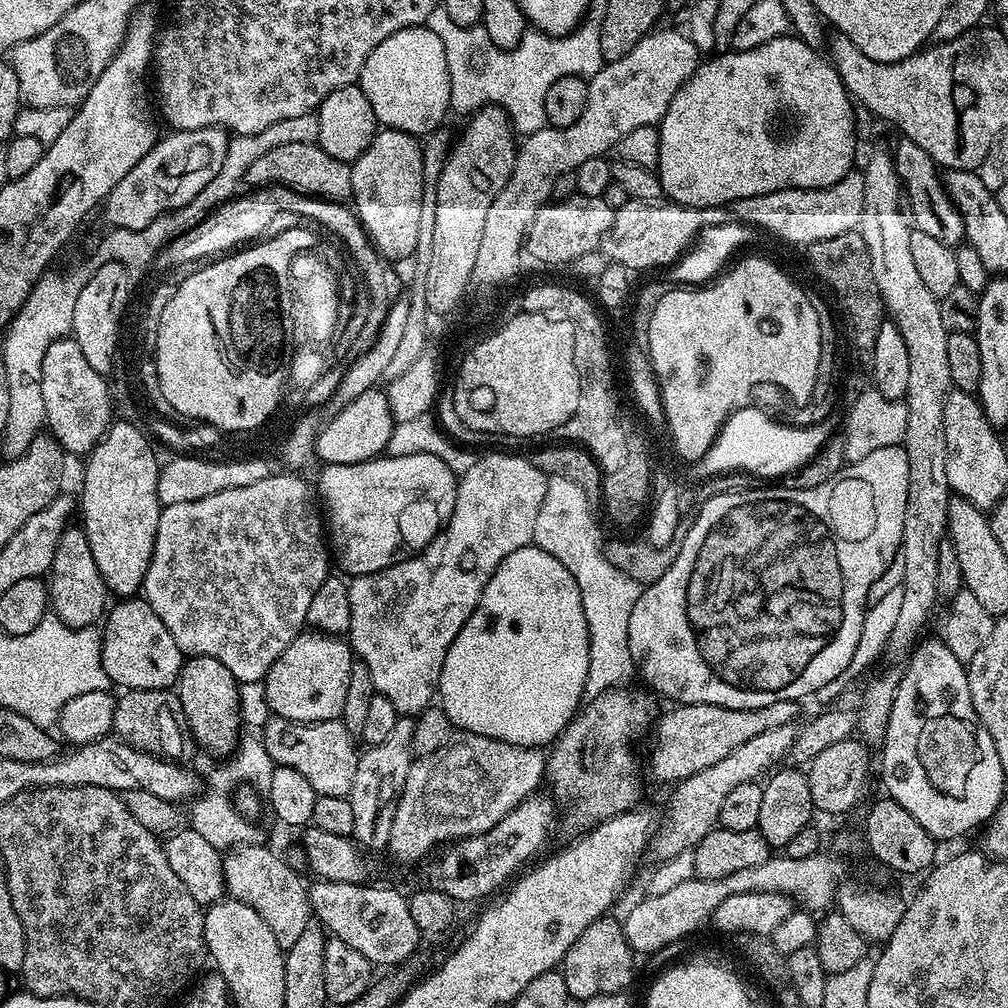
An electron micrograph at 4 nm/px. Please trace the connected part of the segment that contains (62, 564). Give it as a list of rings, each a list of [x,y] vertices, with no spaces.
[[[70,526],[58,540],[58,550],[54,550],[54,562],[46,576],[48,586],[48,599],[50,612],[57,616],[63,627],[79,630],[99,625],[106,615],[106,609],[110,604],[110,593],[104,584],[102,574],[98,574],[98,565],[94,562],[94,553],[90,551],[90,542],[86,538],[83,527]]]

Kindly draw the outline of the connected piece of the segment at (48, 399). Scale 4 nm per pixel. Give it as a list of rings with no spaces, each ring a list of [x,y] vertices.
[[[71,338],[53,342],[50,350],[46,350],[46,358],[42,358],[42,402],[46,402],[44,418],[47,431],[64,447],[65,453],[72,455],[73,452],[80,458],[87,457],[96,443],[108,433],[108,428],[114,422],[114,409],[108,381],[98,370],[94,370],[94,366],[90,366],[90,362],[86,362],[78,342]]]

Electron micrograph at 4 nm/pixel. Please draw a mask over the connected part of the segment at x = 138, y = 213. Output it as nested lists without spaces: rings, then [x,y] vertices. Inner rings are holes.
[[[225,129],[172,130],[167,134],[169,136],[161,135],[146,158],[142,158],[142,162],[138,162],[138,166],[134,166],[134,170],[130,170],[114,190],[110,190],[102,205],[102,213],[112,228],[142,230],[150,226],[150,222],[165,212],[175,212],[191,204],[203,188],[210,186],[218,170],[222,170],[230,139]]]

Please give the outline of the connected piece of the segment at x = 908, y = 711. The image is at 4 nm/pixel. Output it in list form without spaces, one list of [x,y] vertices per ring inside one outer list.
[[[921,639],[915,645],[912,657],[908,660],[908,665],[902,668],[900,685],[894,694],[894,706],[890,710],[890,722],[886,726],[886,734],[882,741],[882,749],[880,760],[878,756],[878,776],[884,779],[884,788],[887,795],[894,802],[898,802],[898,806],[902,806],[902,810],[907,810],[917,822],[922,826],[922,830],[926,830],[938,842],[944,840],[952,840],[955,836],[964,836],[967,832],[979,829],[988,823],[989,818],[996,812],[1000,801],[1005,799],[1003,794],[1003,782],[1006,779],[1006,773],[1002,770],[1002,762],[998,762],[998,750],[994,750],[994,742],[990,738],[990,734],[980,725],[978,714],[974,710],[974,702],[970,698],[970,682],[968,681],[968,670],[966,664],[960,661],[945,646],[943,639],[936,640]]]

